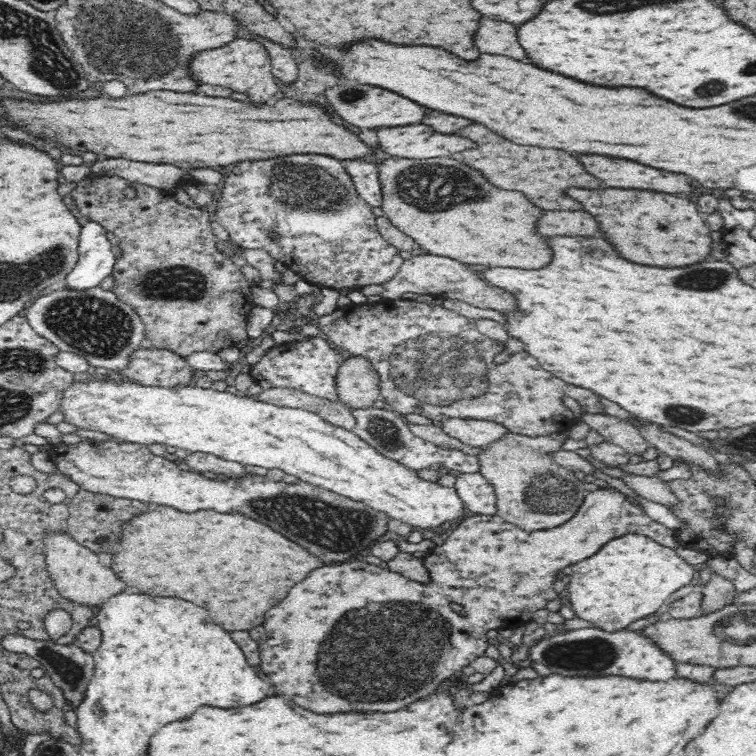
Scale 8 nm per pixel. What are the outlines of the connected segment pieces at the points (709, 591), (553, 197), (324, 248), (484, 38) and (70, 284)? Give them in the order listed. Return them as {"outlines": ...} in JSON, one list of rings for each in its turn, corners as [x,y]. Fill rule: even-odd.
{"outlines":[[[[713,574],[710,582],[705,585],[702,593],[701,614],[707,615],[734,605],[736,589],[727,578]]],[[[472,124],[462,128],[460,132],[454,132],[456,136],[468,138],[476,144],[476,148],[460,152],[464,164],[476,172],[480,172],[486,182],[492,186],[498,186],[502,190],[516,190],[522,192],[534,206],[542,210],[574,210],[574,200],[566,198],[562,194],[564,188],[576,186],[576,188],[598,188],[600,180],[594,176],[588,176],[576,160],[564,150],[554,150],[554,148],[536,148],[536,146],[518,146],[512,144],[492,132],[488,132],[480,124]]],[[[290,154],[266,160],[244,160],[228,172],[212,215],[242,250],[266,250],[302,279],[340,291],[382,284],[400,268],[403,259],[399,251],[380,236],[371,207],[356,194],[340,160],[322,154]],[[272,232],[279,234],[279,243],[270,239]]],[[[482,18],[480,28],[474,34],[474,46],[480,52],[492,52],[512,56],[514,60],[524,60],[524,50],[516,40],[516,30],[508,22]]],[[[88,222],[81,227],[79,259],[66,275],[66,291],[83,294],[95,290],[104,278],[112,274],[116,255],[105,233],[104,227],[95,222]]]]}

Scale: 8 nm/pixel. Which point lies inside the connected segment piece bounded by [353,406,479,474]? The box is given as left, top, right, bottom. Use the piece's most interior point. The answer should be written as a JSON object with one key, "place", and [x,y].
{"place":[387,432]}

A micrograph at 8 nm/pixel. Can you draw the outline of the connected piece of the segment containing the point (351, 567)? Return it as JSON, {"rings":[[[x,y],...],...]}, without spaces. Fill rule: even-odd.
{"rings":[[[597,489],[586,494],[582,504],[578,507],[578,511],[573,518],[566,520],[558,526],[552,528],[536,529],[532,532],[521,529],[508,521],[503,521],[497,514],[494,515],[477,515],[468,516],[458,520],[452,527],[449,537],[443,544],[436,545],[426,552],[422,558],[424,570],[428,571],[428,582],[420,583],[410,580],[397,572],[390,569],[382,569],[378,565],[366,563],[363,560],[344,562],[336,562],[332,565],[322,565],[322,568],[316,568],[308,574],[306,580],[302,580],[300,584],[296,584],[292,588],[292,592],[288,592],[288,596],[272,610],[266,612],[264,616],[264,628],[266,628],[266,638],[260,640],[260,656],[262,656],[262,672],[268,674],[268,678],[272,680],[272,684],[276,686],[278,694],[288,696],[290,700],[294,700],[298,706],[308,708],[310,712],[316,714],[348,714],[348,712],[396,712],[402,710],[406,706],[410,706],[412,702],[432,696],[436,694],[438,686],[452,678],[454,674],[458,674],[471,662],[474,662],[476,657],[482,656],[488,648],[488,636],[486,632],[490,630],[498,630],[498,628],[515,629],[518,626],[524,626],[527,622],[532,621],[534,612],[542,611],[542,608],[532,608],[532,606],[546,606],[546,602],[556,599],[556,594],[548,594],[548,586],[553,586],[552,582],[556,582],[558,572],[568,566],[574,566],[577,562],[586,560],[588,557],[596,554],[608,542],[618,536],[622,536],[628,532],[647,533],[648,536],[654,537],[660,544],[668,545],[672,548],[681,546],[679,539],[679,531],[670,529],[661,523],[649,519],[645,512],[636,505],[628,502],[624,495],[612,489]],[[452,604],[460,604],[463,606],[463,616],[455,613],[450,606]]]}

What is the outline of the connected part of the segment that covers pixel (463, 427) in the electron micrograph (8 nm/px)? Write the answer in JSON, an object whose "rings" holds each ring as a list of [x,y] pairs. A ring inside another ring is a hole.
{"rings":[[[444,417],[442,431],[446,435],[470,447],[482,448],[484,445],[496,440],[507,430],[494,421],[476,420],[472,418]]]}

